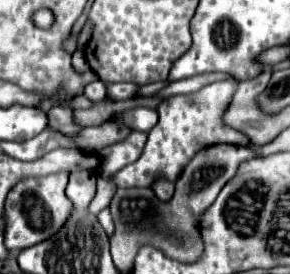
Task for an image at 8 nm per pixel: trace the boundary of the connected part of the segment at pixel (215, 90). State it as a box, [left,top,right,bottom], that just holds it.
[111,79,249,187]

